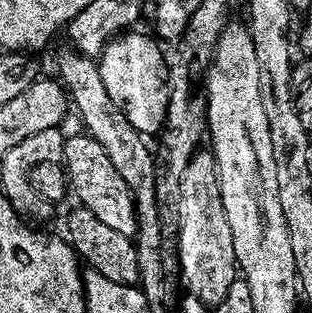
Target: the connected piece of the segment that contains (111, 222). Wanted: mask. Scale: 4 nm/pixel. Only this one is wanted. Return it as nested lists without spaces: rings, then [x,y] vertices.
[[[83,131],[77,133],[77,137],[69,136],[65,140],[62,162],[71,196],[76,196],[80,200],[77,202],[83,208],[94,211],[101,223],[114,227],[114,231],[122,231],[122,235],[132,237],[136,231],[136,200],[132,197],[132,192],[123,182],[122,175],[114,171],[110,155],[102,151],[102,143],[98,143]]]

